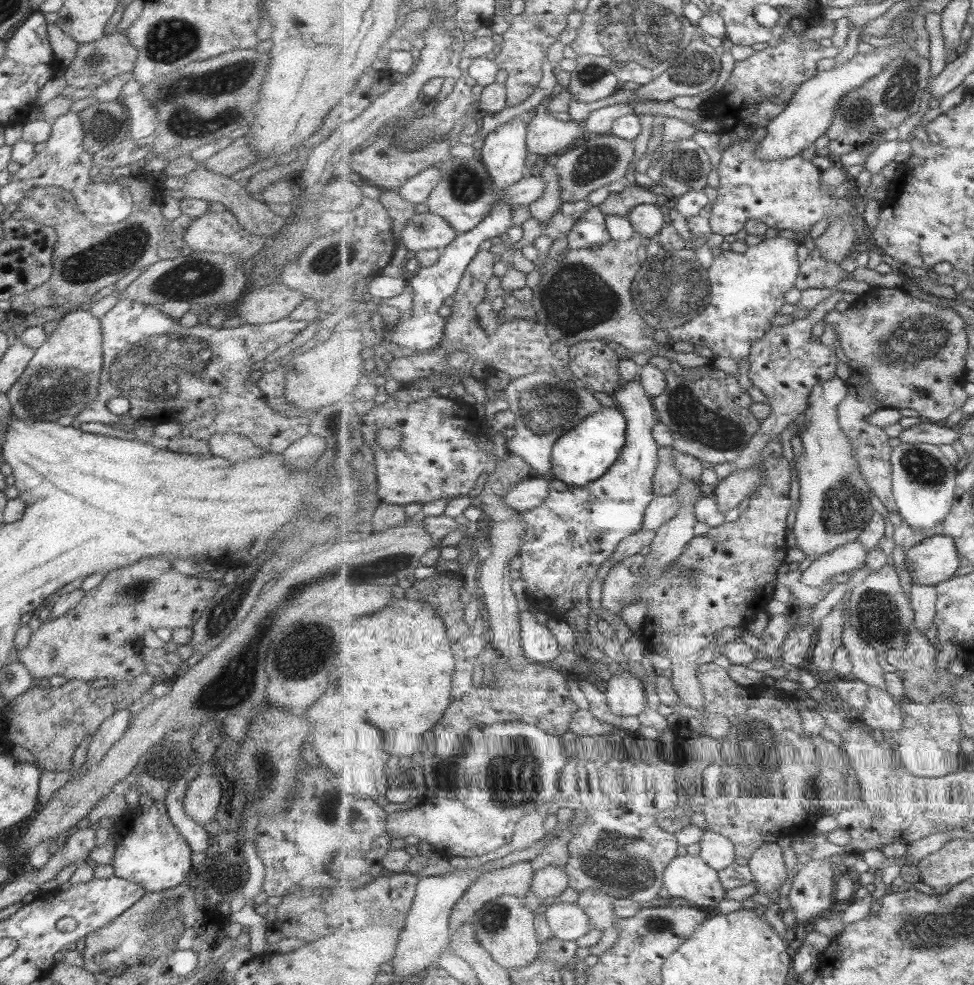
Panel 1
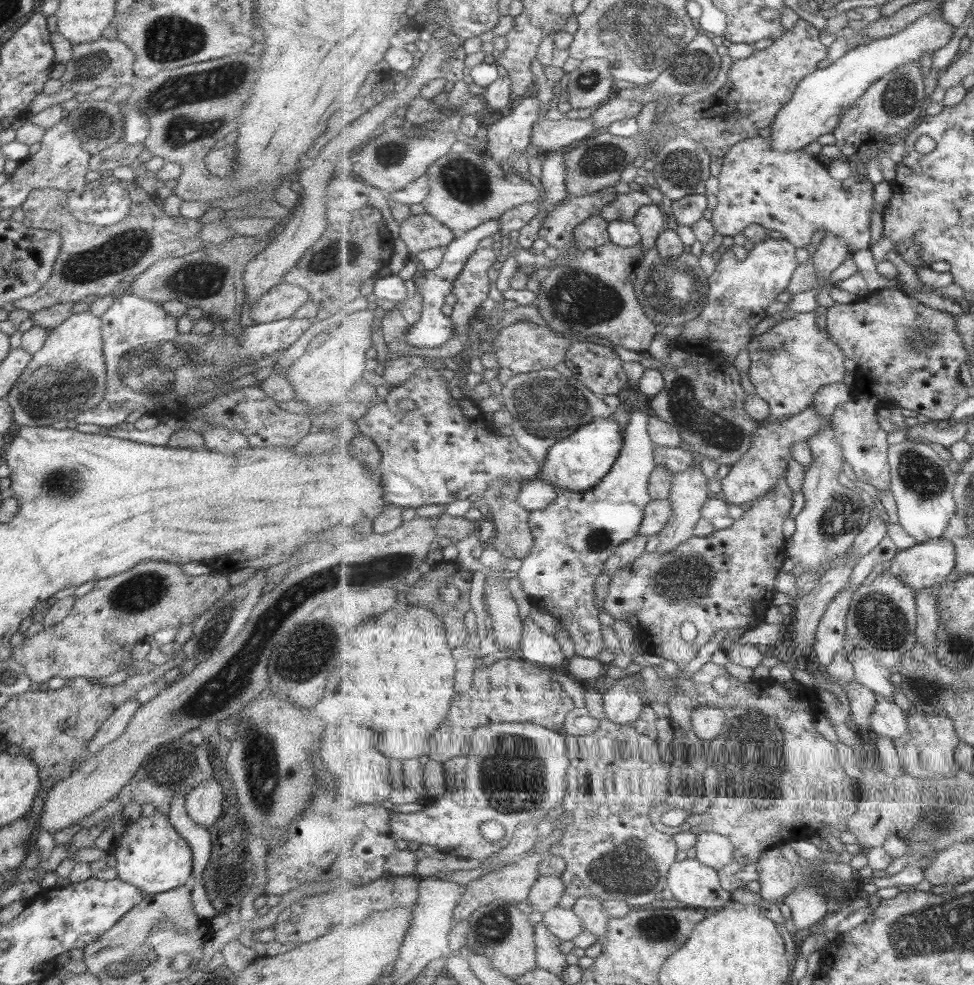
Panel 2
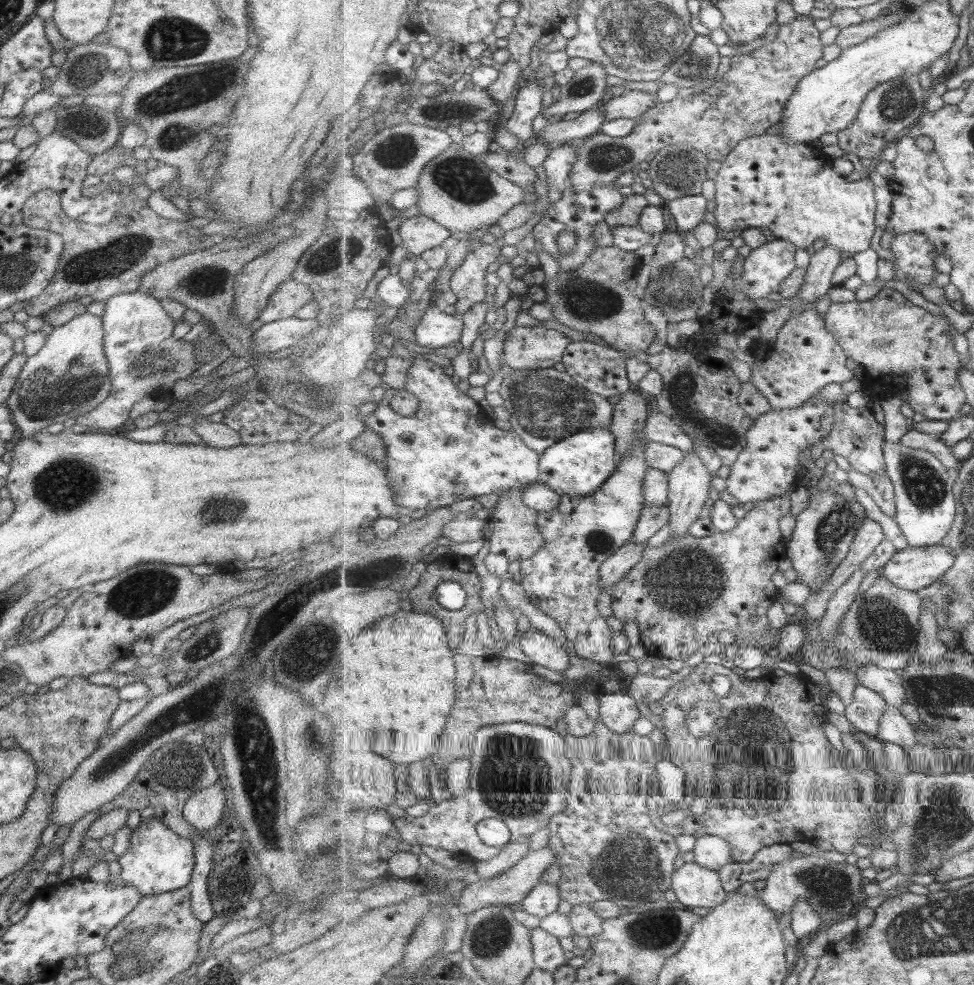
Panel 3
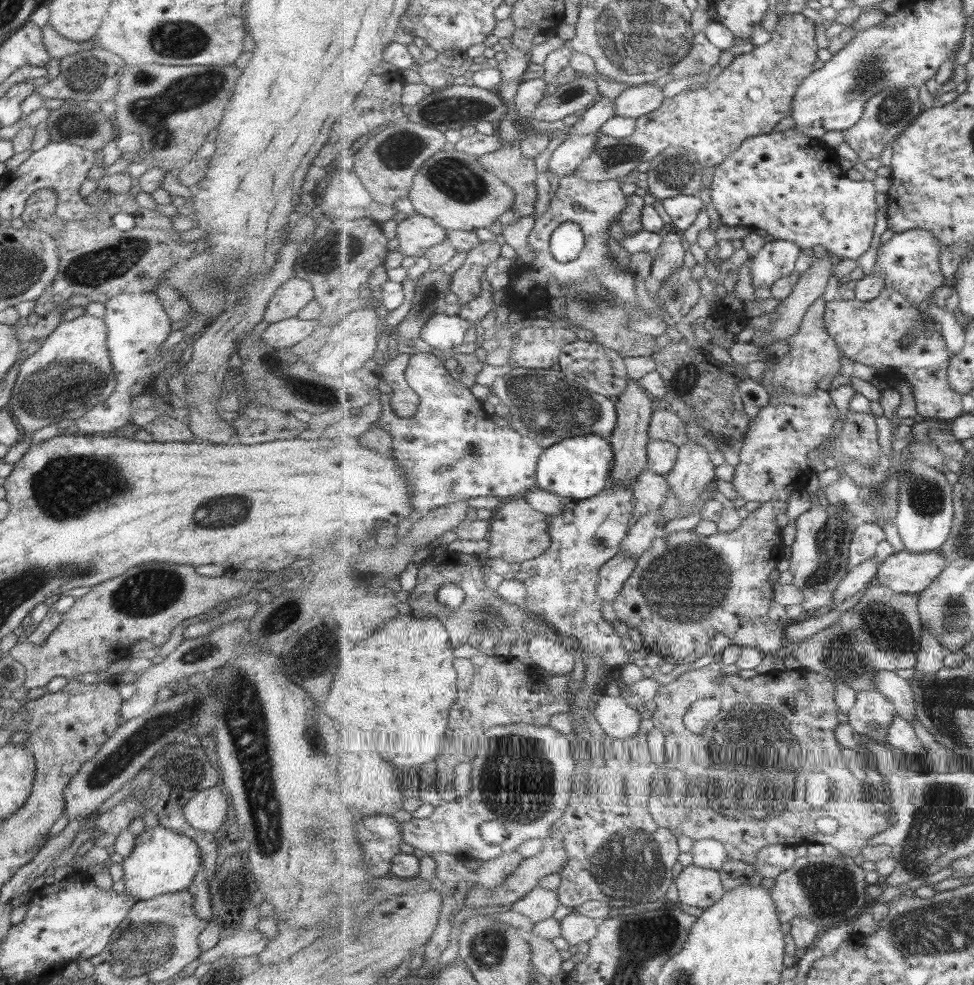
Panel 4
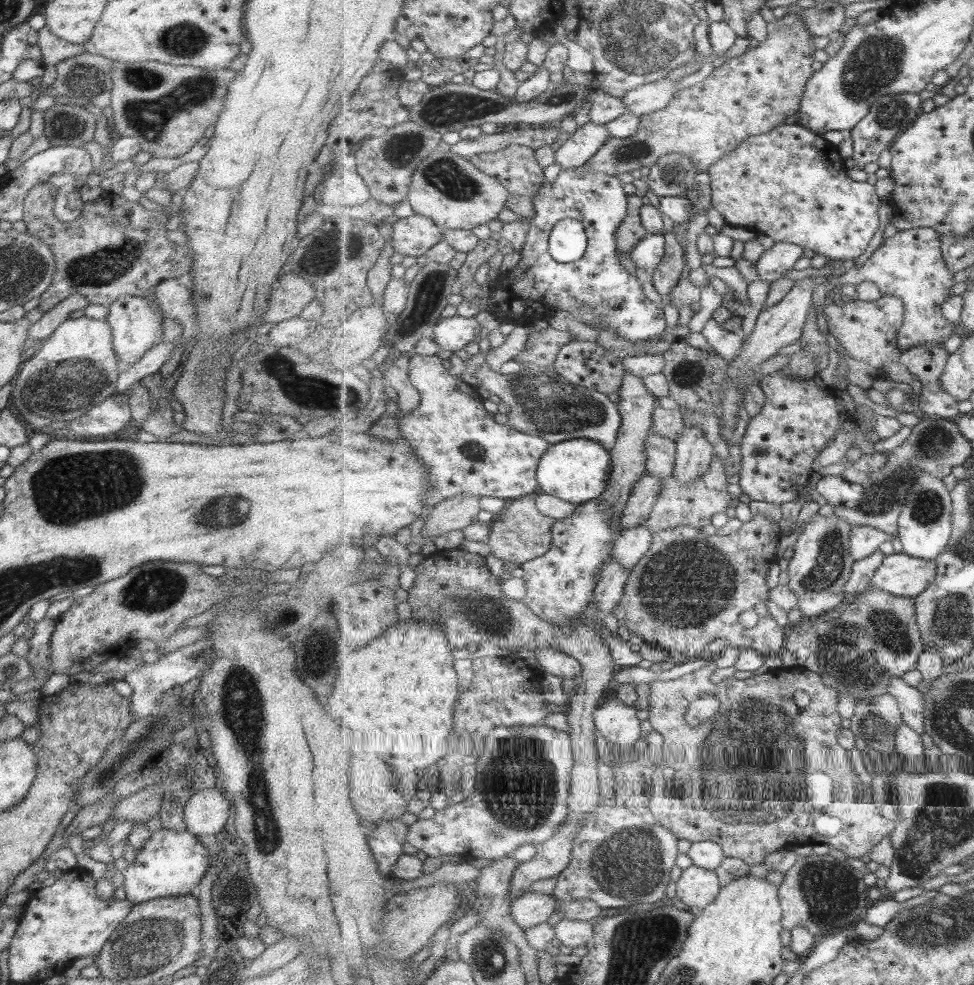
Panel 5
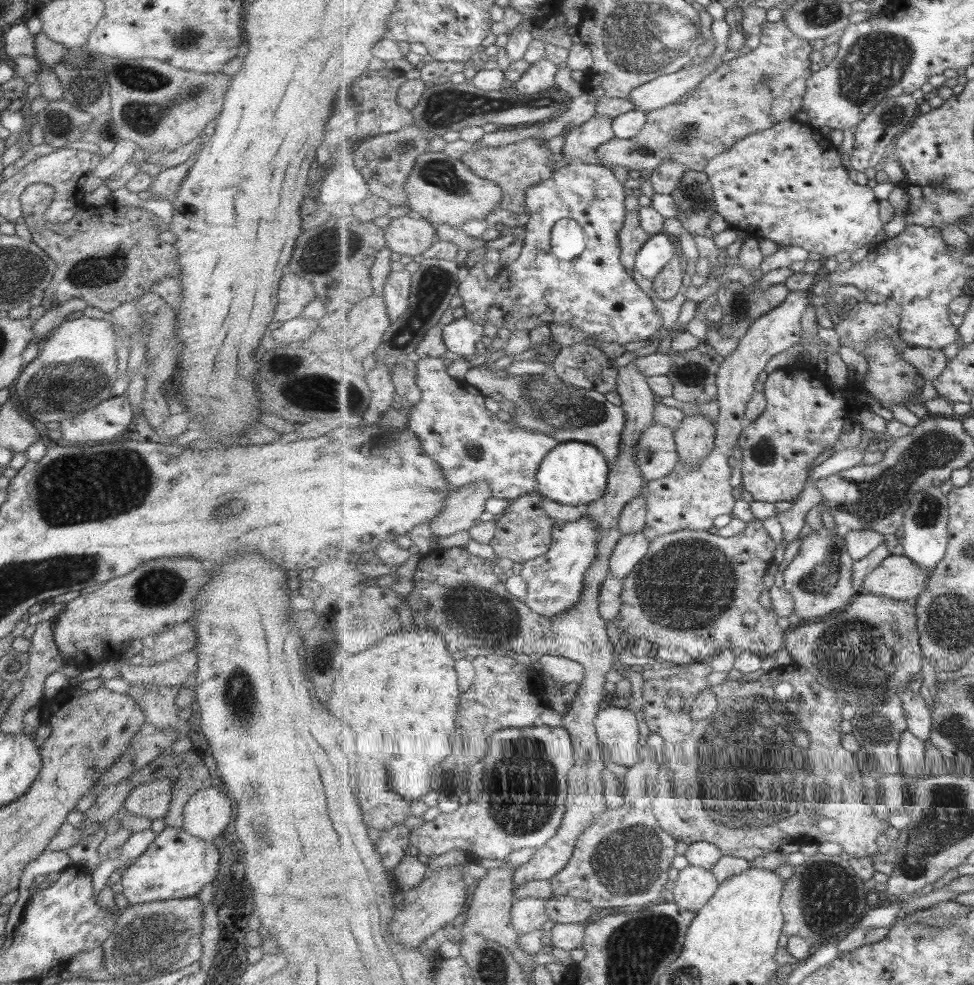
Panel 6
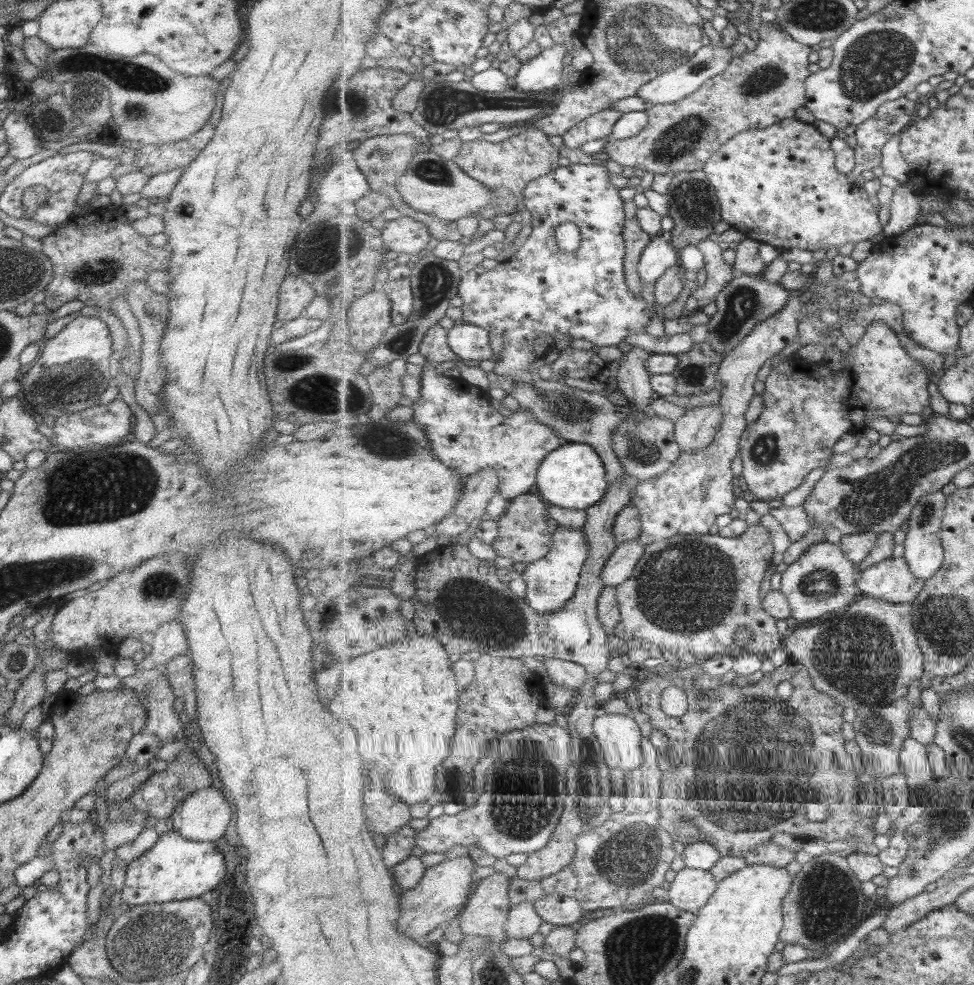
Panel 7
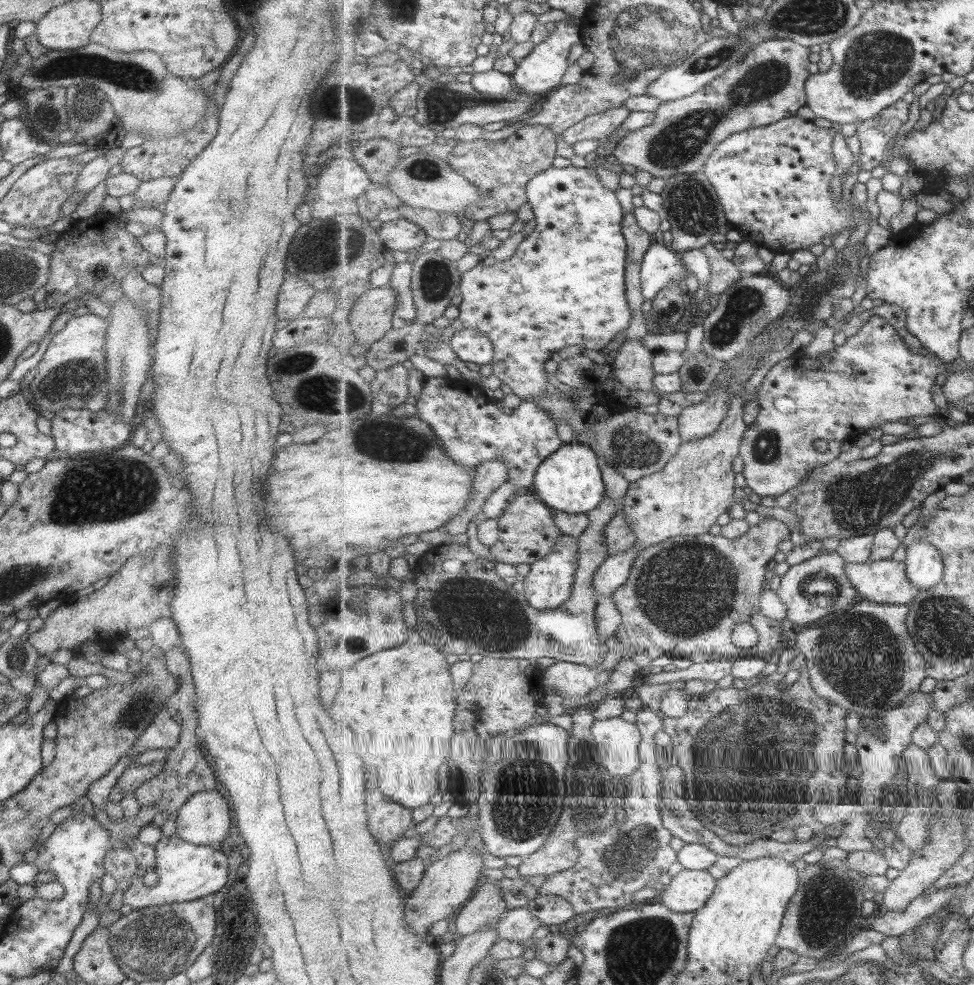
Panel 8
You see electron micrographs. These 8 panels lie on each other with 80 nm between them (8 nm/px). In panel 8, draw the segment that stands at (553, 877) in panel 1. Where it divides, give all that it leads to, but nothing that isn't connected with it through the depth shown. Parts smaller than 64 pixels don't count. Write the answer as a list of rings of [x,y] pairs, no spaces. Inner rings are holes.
[[[527,907],[510,909],[508,915],[498,924],[499,937],[506,941],[521,942],[533,938],[537,928],[543,924]]]

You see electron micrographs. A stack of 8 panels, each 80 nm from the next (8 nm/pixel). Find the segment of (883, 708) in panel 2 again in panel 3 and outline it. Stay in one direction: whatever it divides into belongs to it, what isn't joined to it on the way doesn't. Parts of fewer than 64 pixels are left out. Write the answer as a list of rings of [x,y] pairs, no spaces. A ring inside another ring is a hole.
[[[887,706],[883,718],[881,718],[881,727],[878,730],[878,737],[884,742],[899,745],[905,751],[917,746],[917,733],[911,722],[901,714],[897,706]]]

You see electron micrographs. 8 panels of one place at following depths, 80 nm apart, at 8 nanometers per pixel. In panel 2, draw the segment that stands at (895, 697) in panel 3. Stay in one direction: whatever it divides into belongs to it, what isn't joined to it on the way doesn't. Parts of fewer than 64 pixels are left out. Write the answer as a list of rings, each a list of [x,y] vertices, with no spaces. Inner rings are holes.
[[[855,649],[850,654],[850,661],[854,664],[855,681],[893,702],[896,688],[891,684],[892,673],[887,671],[887,667],[875,655],[865,649]]]

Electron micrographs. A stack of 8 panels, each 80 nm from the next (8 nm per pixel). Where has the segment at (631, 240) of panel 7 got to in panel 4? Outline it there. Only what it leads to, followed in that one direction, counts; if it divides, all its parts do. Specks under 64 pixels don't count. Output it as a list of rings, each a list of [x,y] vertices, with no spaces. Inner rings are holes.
[[[627,196],[627,208],[621,212],[619,220],[613,220],[611,224],[611,237],[617,242],[623,242],[623,238],[633,236],[637,232],[643,232],[642,222],[645,200],[641,196]]]

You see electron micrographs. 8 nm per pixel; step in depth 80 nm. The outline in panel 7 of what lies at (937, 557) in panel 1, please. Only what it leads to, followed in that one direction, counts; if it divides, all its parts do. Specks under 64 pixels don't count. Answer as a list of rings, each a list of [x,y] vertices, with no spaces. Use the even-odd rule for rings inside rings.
[[[904,556],[888,558],[867,570],[857,568],[857,572],[861,596],[892,603],[913,603],[926,586],[923,579],[911,572],[910,564]]]

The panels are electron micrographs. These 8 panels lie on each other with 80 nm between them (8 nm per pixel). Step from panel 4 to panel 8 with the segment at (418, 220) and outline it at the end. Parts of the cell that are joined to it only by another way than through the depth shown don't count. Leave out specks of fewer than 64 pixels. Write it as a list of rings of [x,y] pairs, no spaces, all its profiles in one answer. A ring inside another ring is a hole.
[[[404,217],[379,225],[379,229],[382,243],[391,252],[417,251],[430,239],[421,226]]]

